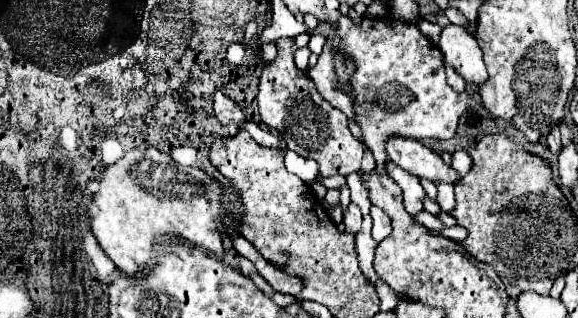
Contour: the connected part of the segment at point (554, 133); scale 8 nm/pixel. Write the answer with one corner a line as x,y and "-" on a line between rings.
554,126
554,128
548,132
548,136
546,136
546,144
548,144
548,148
550,148
552,154
558,154
558,148
562,148
558,126

